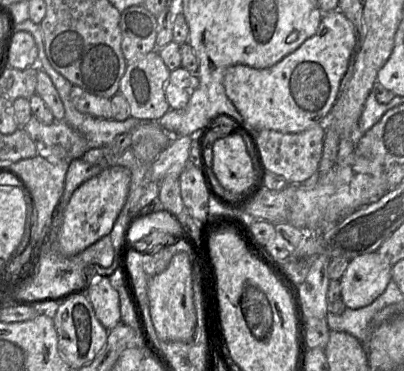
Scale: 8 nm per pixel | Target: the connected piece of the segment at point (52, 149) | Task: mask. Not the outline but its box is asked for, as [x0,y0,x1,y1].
[20,115,89,161]

